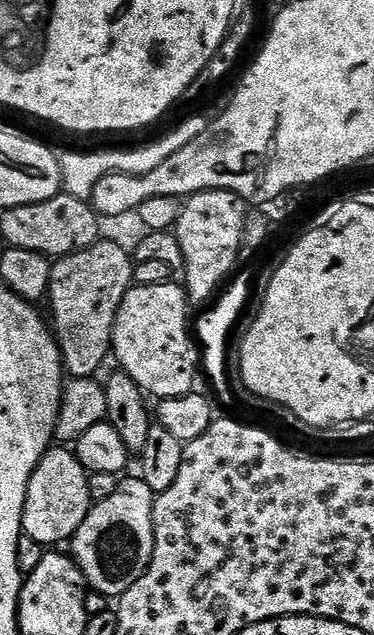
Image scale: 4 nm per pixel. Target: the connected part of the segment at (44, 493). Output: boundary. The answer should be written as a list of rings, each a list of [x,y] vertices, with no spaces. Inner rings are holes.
[[[67,447],[48,448],[37,463],[27,484],[27,494],[23,504],[23,528],[39,545],[55,547],[58,541],[66,542],[74,536],[76,527],[86,517],[89,508],[87,501],[87,480],[89,474],[81,467],[74,452]]]

